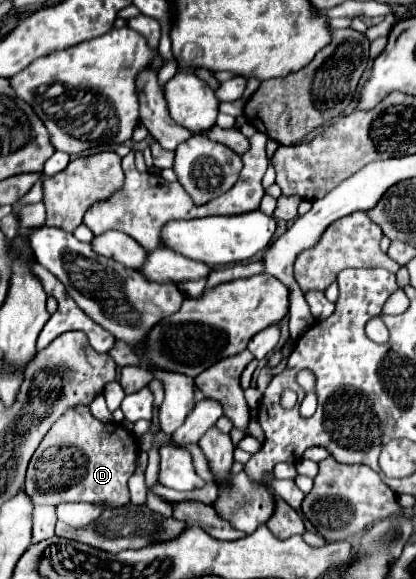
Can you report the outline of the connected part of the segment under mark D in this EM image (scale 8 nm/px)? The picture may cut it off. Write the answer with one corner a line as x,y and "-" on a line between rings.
87,405
67,409
47,437
35,449
31,465
27,467
25,489
33,505
61,505
71,501
107,501
107,507
129,503
127,481
135,473
139,443
133,431
123,423
103,423
91,417

